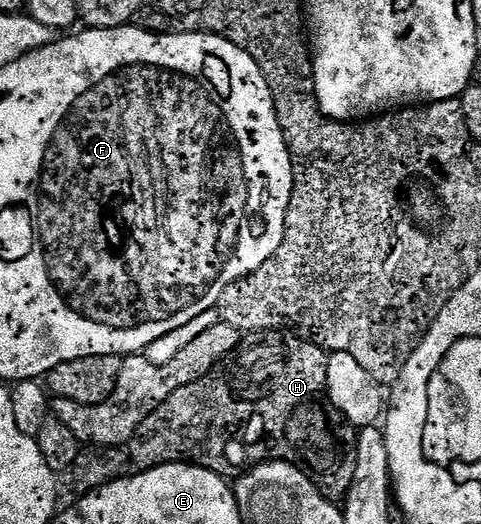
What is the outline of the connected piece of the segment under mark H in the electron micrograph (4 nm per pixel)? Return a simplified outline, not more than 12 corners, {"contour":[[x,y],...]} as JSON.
{"contour":[[259,330],[171,392],[127,444],[138,471],[301,467],[329,501],[358,431],[329,354]]}

